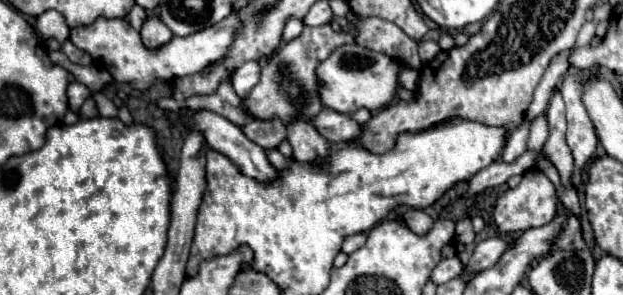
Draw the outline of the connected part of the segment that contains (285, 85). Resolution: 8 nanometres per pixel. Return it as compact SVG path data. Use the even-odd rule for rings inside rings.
M319 25L319 27L305 27L303 33L285 43L275 51L275 55L263 65L261 69L261 79L259 83L251 89L249 97L243 99L247 115L255 119L271 119L279 117L285 125L291 121L291 117L301 117L301 119L313 119L315 113L323 109L317 93L317 79L315 79L315 67L319 61L327 59L331 49L353 43L353 35L347 33L335 33L331 25Z

